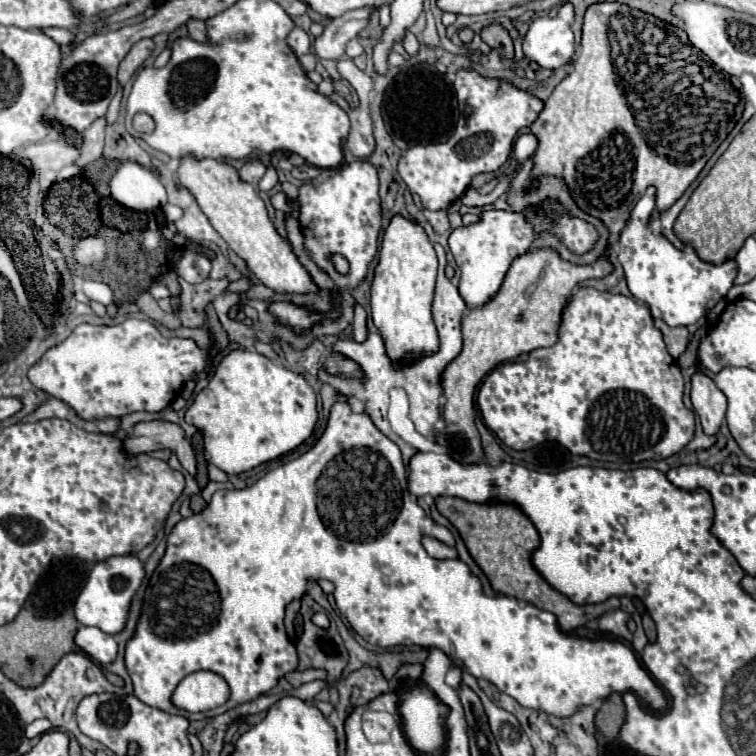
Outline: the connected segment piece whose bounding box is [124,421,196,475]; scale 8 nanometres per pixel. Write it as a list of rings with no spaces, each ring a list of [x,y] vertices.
[[[150,421],[150,423],[138,423],[132,431],[132,435],[124,441],[124,447],[130,453],[148,453],[156,451],[160,447],[170,449],[176,453],[180,465],[196,473],[196,461],[194,461],[194,449],[190,441],[186,439],[186,433],[176,423],[162,423],[162,421]]]

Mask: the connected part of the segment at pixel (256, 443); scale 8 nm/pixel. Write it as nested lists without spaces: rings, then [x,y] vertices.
[[[232,351],[216,367],[216,373],[208,383],[208,387],[204,387],[196,395],[184,419],[186,423],[192,423],[202,429],[204,449],[210,457],[210,463],[214,463],[218,469],[222,469],[228,475],[238,475],[258,467],[260,463],[272,461],[296,449],[302,441],[306,441],[312,435],[314,425],[318,421],[316,393],[306,383],[304,377],[288,371],[282,365],[272,363],[264,355],[250,353],[250,351]]]

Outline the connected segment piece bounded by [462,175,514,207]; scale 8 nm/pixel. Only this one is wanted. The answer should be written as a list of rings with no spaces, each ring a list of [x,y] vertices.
[[[510,175],[510,177],[502,177],[502,181],[498,183],[498,187],[496,187],[490,195],[480,195],[474,187],[470,187],[470,189],[462,195],[462,203],[468,205],[468,207],[484,207],[484,205],[494,203],[494,201],[506,191],[506,187],[508,187],[508,183],[510,183],[512,177],[514,177],[514,175]]]

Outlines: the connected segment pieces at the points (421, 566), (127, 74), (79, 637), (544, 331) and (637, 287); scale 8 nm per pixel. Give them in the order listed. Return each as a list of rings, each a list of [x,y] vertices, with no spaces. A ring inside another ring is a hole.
[[[336,401],[332,405],[330,411],[330,419],[326,425],[326,431],[322,433],[322,437],[318,439],[318,443],[304,455],[300,455],[294,461],[288,461],[286,465],[280,465],[276,469],[272,469],[270,473],[266,473],[260,481],[256,481],[252,487],[246,489],[220,489],[212,495],[208,507],[202,513],[196,513],[188,519],[182,519],[174,525],[172,533],[168,535],[168,547],[166,553],[162,557],[162,561],[158,563],[156,571],[150,577],[150,583],[144,591],[144,603],[142,603],[142,611],[138,617],[138,625],[136,625],[136,633],[134,637],[126,643],[126,655],[124,655],[124,663],[128,669],[128,675],[132,679],[134,685],[134,695],[156,709],[162,709],[166,713],[176,713],[176,715],[184,715],[186,719],[194,721],[194,719],[206,719],[206,717],[216,717],[222,715],[224,711],[252,701],[262,693],[268,693],[270,689],[274,689],[278,685],[278,679],[284,677],[286,673],[296,669],[296,647],[292,645],[292,641],[288,639],[286,627],[284,627],[284,617],[286,605],[294,599],[302,599],[308,591],[308,582],[317,581],[319,579],[330,579],[336,587],[334,587],[334,599],[336,605],[340,609],[340,613],[350,621],[352,629],[362,635],[368,643],[380,647],[380,649],[388,649],[388,647],[396,647],[396,645],[418,645],[418,647],[426,647],[426,649],[440,649],[444,651],[462,671],[474,675],[476,679],[486,679],[490,683],[494,683],[502,693],[514,697],[522,707],[530,707],[530,709],[538,709],[544,713],[552,713],[558,717],[568,717],[572,715],[578,707],[582,705],[590,705],[596,699],[608,697],[610,693],[624,693],[632,690],[632,693],[640,695],[640,699],[644,701],[646,708],[652,713],[662,713],[668,709],[668,697],[664,693],[664,689],[660,689],[660,685],[656,685],[656,681],[650,677],[650,673],[644,669],[638,657],[634,655],[634,651],[630,647],[620,643],[620,641],[606,641],[606,639],[598,639],[598,641],[588,641],[588,639],[580,639],[580,637],[568,637],[564,635],[558,625],[556,625],[556,617],[548,611],[542,611],[534,605],[522,605],[518,601],[514,601],[512,597],[486,597],[482,591],[482,583],[480,579],[470,571],[470,567],[466,563],[462,563],[460,559],[434,559],[426,553],[426,549],[420,543],[420,537],[428,533],[434,535],[436,539],[454,545],[454,537],[452,533],[438,525],[432,517],[426,515],[426,511],[412,499],[412,495],[406,489],[406,469],[404,463],[400,461],[400,449],[394,441],[390,441],[376,425],[374,421],[366,415],[366,413],[354,413],[348,401]],[[194,671],[214,671],[218,675],[222,675],[228,685],[230,685],[230,701],[226,705],[216,707],[214,711],[206,711],[206,713],[190,713],[184,709],[176,709],[176,705],[172,705],[172,693],[176,689],[176,685],[190,673]]]
[[[140,39],[136,45],[132,45],[132,49],[128,51],[128,55],[122,59],[120,67],[118,67],[118,83],[126,85],[128,79],[134,75],[134,71],[138,67],[142,67],[142,63],[150,57],[154,49],[154,41],[152,39]]]
[[[86,625],[78,627],[74,641],[82,651],[86,651],[88,657],[98,661],[100,665],[112,663],[116,653],[118,653],[116,639],[100,629],[96,629],[96,627],[86,627]]]
[[[550,249],[528,251],[526,255],[514,259],[498,293],[488,303],[470,309],[470,313],[462,317],[464,347],[440,377],[440,385],[446,397],[446,405],[442,407],[446,427],[434,433],[434,441],[444,451],[448,451],[454,461],[464,465],[478,465],[486,459],[480,433],[474,425],[474,391],[480,381],[504,361],[540,347],[554,345],[560,313],[572,289],[586,279],[604,277],[610,271],[612,267],[606,261],[576,267],[562,261],[560,255]]]
[[[648,187],[642,199],[632,209],[632,215],[618,239],[618,263],[624,269],[630,293],[644,301],[652,317],[662,319],[670,327],[692,325],[700,317],[708,313],[722,297],[726,297],[728,289],[734,285],[734,277],[738,271],[736,259],[728,259],[720,265],[712,265],[698,257],[692,247],[676,249],[664,233],[652,227],[652,215],[656,213],[656,189]]]

